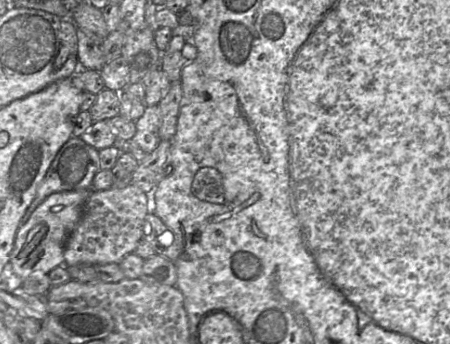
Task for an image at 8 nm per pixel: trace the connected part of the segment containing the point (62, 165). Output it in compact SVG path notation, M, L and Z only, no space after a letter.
M72 136L58 151L36 196L20 221L25 224L37 206L55 192L92 189L94 176L99 172L99 151L81 137Z

